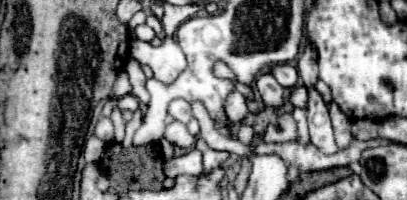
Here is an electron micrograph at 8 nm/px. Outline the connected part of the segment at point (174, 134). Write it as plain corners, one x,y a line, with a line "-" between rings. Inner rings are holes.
172,121
172,123
166,127
164,137
166,137
172,145
176,145
176,147
180,147
180,149
188,149
188,147
192,145
192,137
190,137
190,133
186,131
186,125
180,123
180,121

